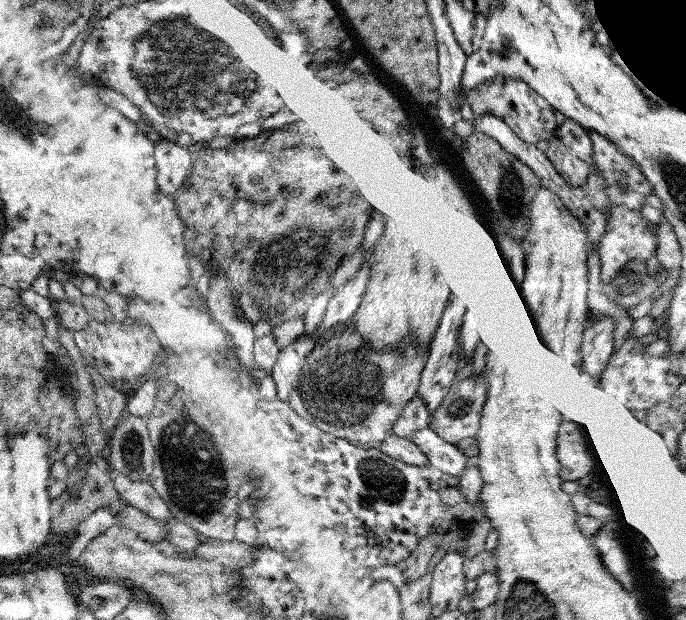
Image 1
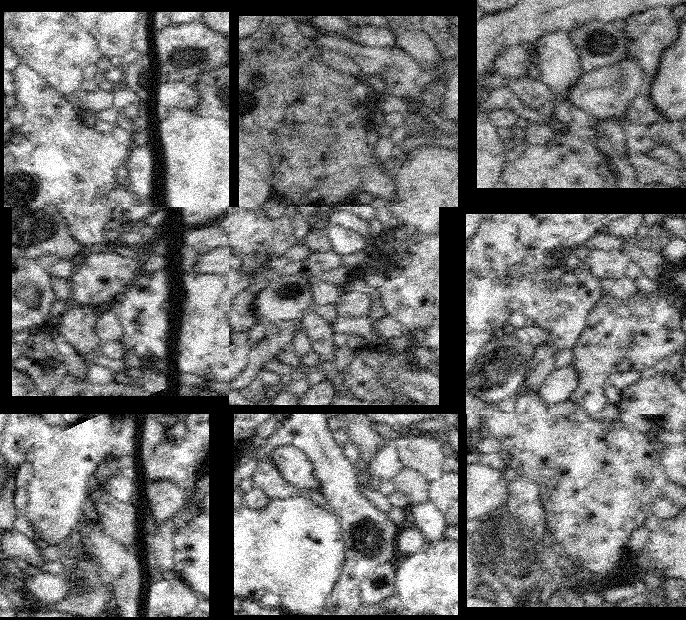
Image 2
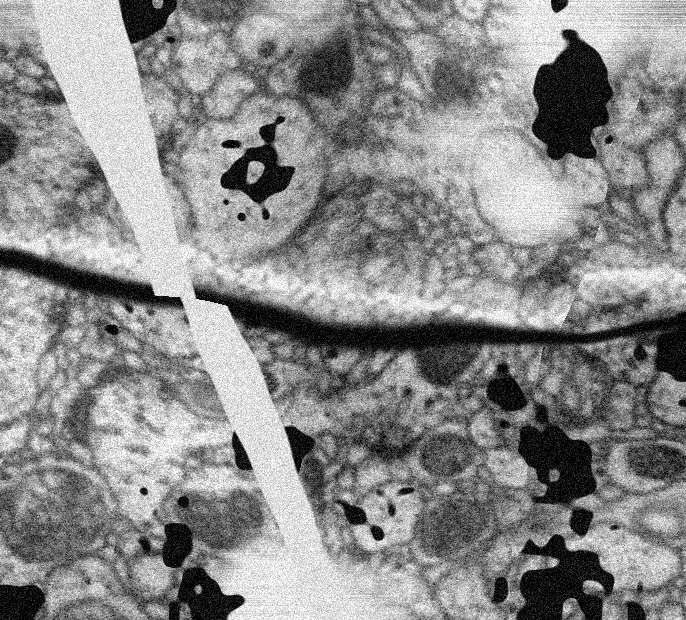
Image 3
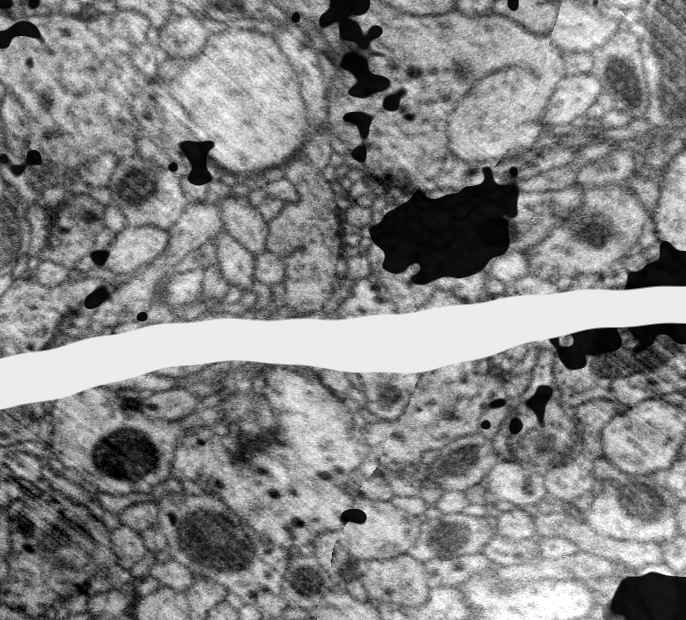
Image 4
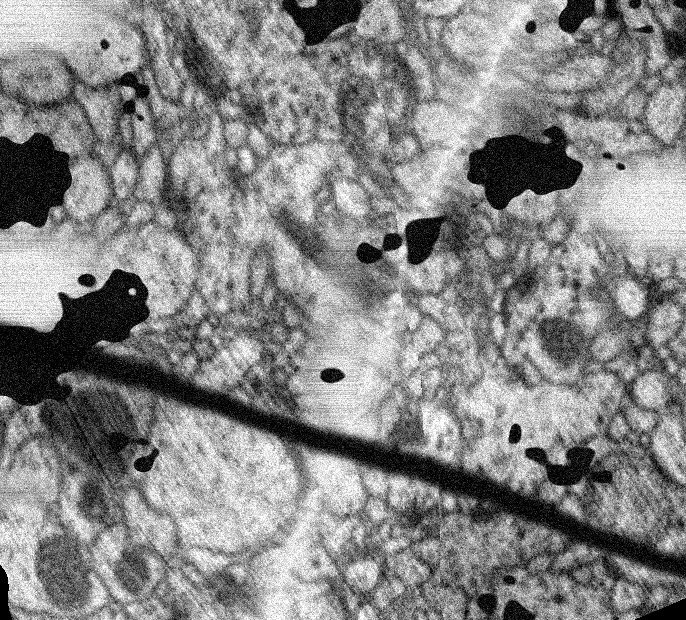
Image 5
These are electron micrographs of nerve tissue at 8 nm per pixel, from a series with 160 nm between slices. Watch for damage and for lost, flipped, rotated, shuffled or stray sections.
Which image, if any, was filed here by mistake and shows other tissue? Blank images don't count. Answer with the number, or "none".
1

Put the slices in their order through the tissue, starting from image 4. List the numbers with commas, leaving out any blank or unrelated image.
4, 3, 5, 2

